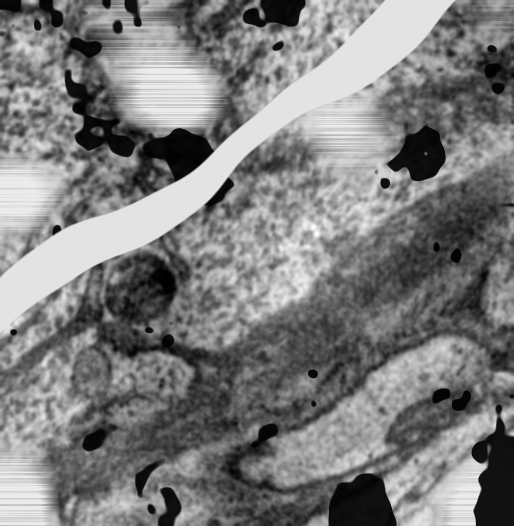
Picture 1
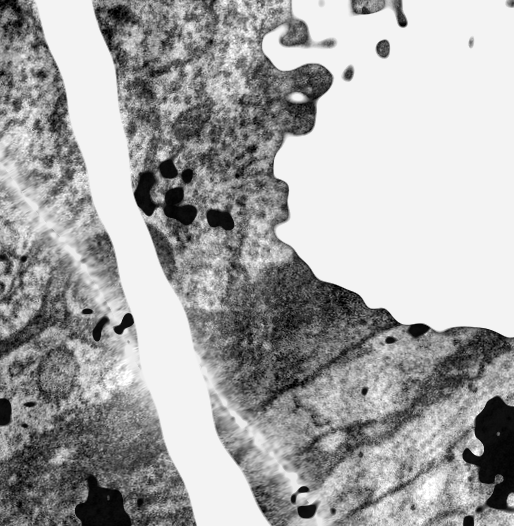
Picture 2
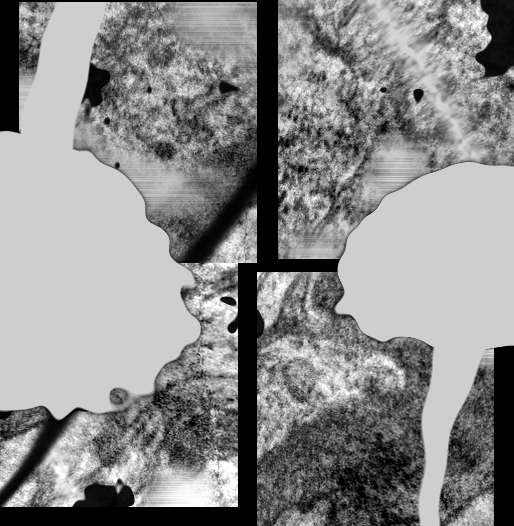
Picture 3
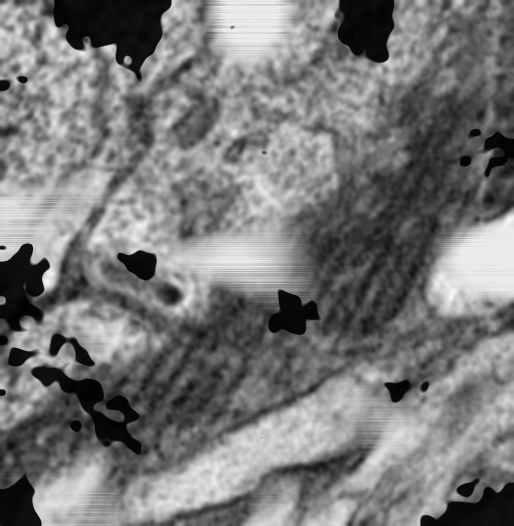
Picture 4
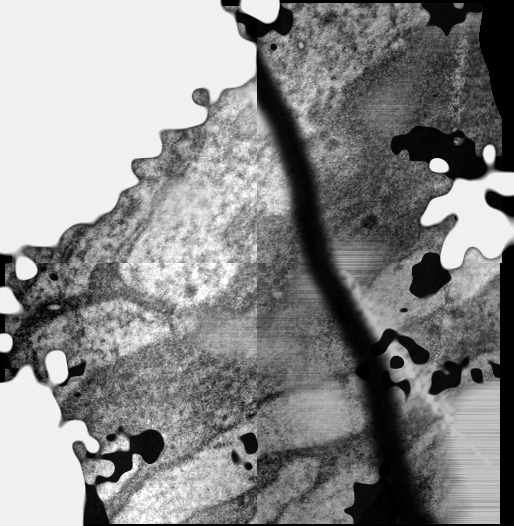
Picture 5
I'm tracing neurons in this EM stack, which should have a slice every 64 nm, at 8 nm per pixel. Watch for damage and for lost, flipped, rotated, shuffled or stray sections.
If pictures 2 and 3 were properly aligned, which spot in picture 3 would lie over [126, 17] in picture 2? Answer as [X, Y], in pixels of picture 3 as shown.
[363, 38]

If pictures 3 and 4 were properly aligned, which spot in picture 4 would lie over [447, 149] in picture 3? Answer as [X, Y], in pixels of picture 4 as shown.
[180, 154]

